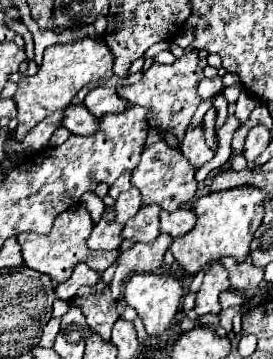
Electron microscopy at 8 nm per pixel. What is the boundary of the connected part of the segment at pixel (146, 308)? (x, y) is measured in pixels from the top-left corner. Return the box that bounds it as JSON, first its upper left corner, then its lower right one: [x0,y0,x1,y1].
[124,274,182,336]

